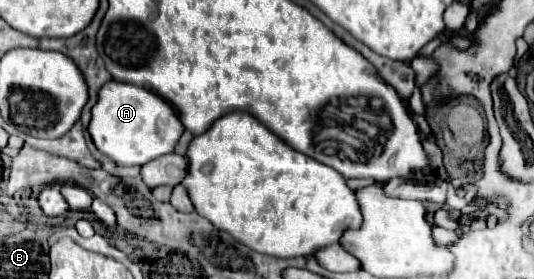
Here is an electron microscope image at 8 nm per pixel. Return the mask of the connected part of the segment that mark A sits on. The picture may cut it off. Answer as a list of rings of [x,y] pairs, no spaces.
[[[109,80],[97,94],[87,130],[97,150],[119,166],[143,166],[163,154],[171,154],[185,128],[173,108],[157,94],[139,86]]]

